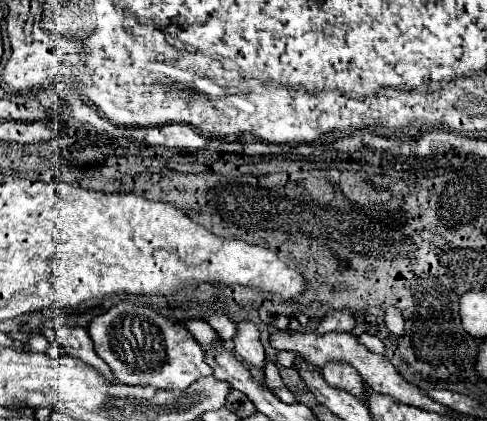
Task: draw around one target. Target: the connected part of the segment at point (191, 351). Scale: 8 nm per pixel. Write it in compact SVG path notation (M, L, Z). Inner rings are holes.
M117 303L107 313L95 317L89 323L87 331L95 343L95 353L111 367L119 383L141 385L141 387L149 385L153 389L187 389L199 377L211 375L211 367L205 363L203 349L199 347L195 337L191 337L191 333L183 325L165 319L163 315L155 313L151 307L141 307L133 303Z

